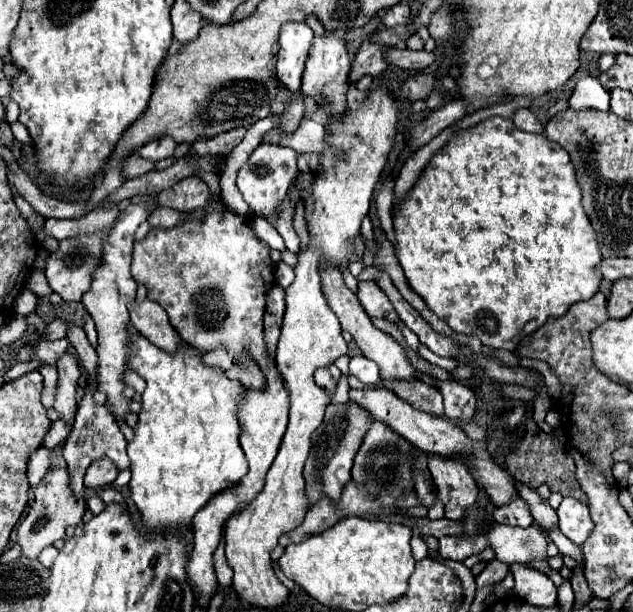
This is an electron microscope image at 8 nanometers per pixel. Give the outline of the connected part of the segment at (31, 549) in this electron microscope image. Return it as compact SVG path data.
M63 445L53 449L53 471L43 479L43 483L35 489L35 503L31 505L27 517L21 521L17 529L17 545L21 547L21 555L27 555L29 559L37 559L41 549L53 545L57 539L65 537L65 529L79 525L85 513L85 503L77 501L71 487L67 487L67 465L63 463Z

